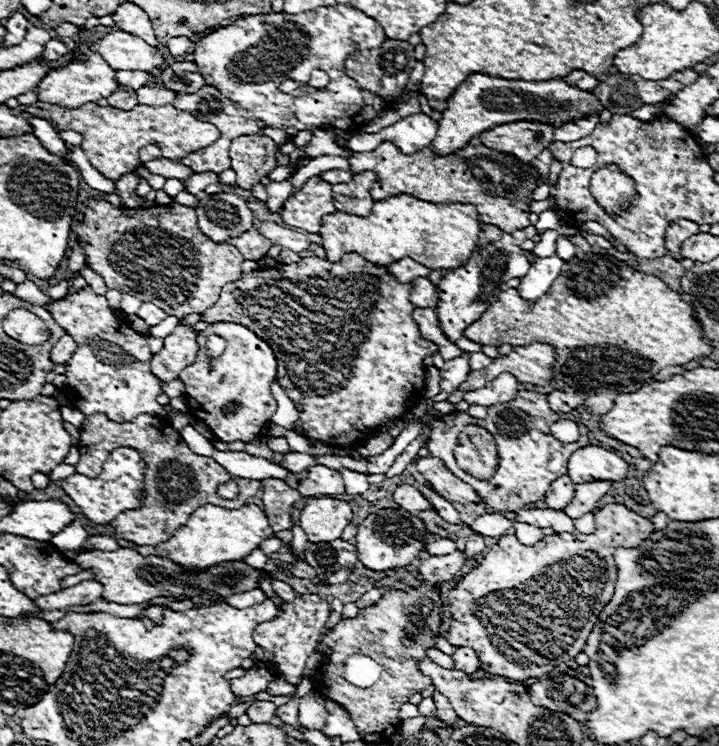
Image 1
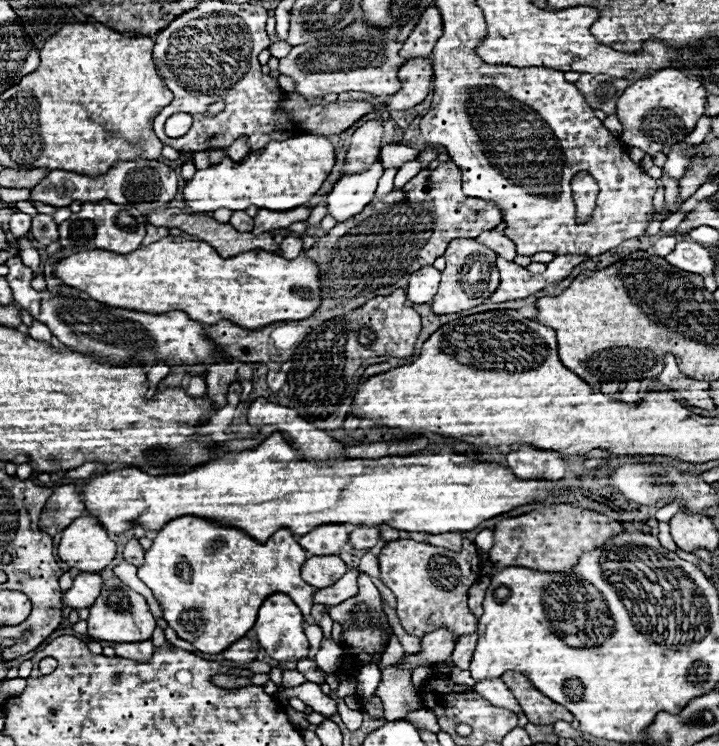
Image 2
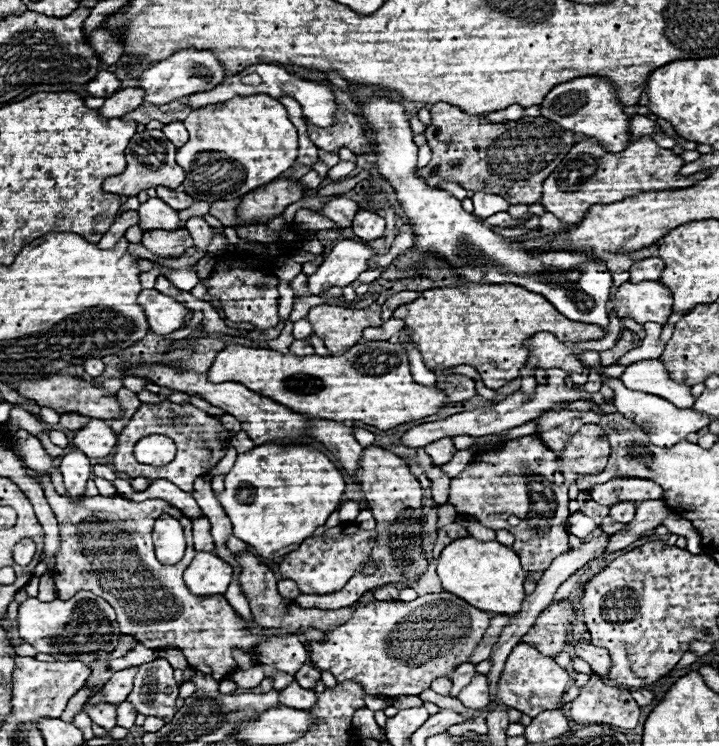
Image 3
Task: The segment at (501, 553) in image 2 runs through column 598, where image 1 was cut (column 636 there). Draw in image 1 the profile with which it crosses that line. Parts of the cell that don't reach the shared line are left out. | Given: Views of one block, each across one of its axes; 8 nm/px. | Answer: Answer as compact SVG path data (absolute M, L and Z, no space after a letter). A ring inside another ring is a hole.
M608 504L594 516L596 530L592 534L554 534L546 536L534 546L520 544L514 534L502 536L490 548L490 552L486 552L482 562L472 568L450 592L446 592L450 626L444 638L456 648L468 646L476 650L480 658L480 670L510 680L540 678L544 676L544 668L522 666L508 660L504 662L504 656L494 650L488 640L486 626L494 626L492 618L516 620L516 616L522 616L546 630L564 632L566 636L572 636L584 644L598 620L598 612L610 602L614 594L616 564L610 550L618 546L636 548L654 532L654 526L648 518L642 518L620 504ZM536 572L538 576L548 576L548 580L552 580L552 584L556 584L560 592L556 592L556 588L552 586L540 586L536 580L532 580ZM560 596L564 596L564 600L560 600ZM508 606L514 616L508 616Z

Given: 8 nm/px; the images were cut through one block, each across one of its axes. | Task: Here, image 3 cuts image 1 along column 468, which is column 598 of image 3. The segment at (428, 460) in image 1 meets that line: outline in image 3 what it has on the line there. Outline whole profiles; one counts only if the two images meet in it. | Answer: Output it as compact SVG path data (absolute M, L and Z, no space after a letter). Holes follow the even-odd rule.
M616 478L606 484L592 488L592 498L602 506L612 506L618 502L644 502L644 500L662 500L664 490L652 480L628 480Z

